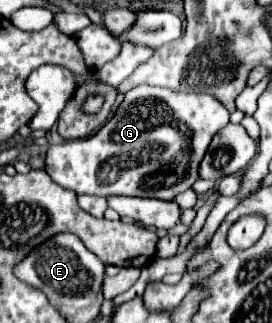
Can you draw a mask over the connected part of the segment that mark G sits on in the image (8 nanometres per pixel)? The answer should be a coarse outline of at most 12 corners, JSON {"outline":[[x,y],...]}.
{"outline":[[139,86],[43,170],[91,196],[173,200],[229,112]]}

